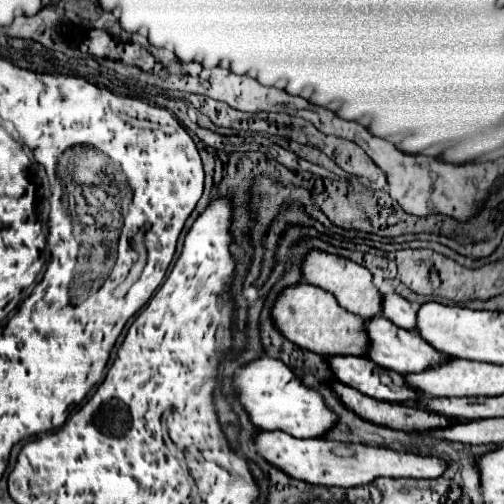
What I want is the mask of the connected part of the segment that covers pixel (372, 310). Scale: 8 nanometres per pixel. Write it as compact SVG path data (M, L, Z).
M310 249L304 255L300 269L302 269L304 281L314 283L316 287L332 293L336 297L338 305L342 305L346 311L350 311L362 319L370 319L374 315L380 315L380 291L374 287L372 273L366 267L362 267L346 257L330 255L322 249Z

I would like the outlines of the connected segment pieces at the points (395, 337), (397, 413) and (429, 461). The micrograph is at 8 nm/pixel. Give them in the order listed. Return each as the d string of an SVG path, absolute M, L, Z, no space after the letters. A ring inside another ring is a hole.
M374 317L374 321L366 321L366 333L370 333L370 353L366 353L366 359L372 359L374 363L398 373L418 373L448 357L430 347L422 337L418 337L418 333L398 329L392 321L386 321L384 317Z
M328 381L330 389L334 391L334 395L356 415L360 415L362 419L376 423L376 425L386 425L390 429L398 429L398 431L428 431L434 427L446 427L454 421L434 415L434 413L426 413L422 409L416 407L408 407L408 405L396 405L396 403L388 403L388 401L378 401L372 397L366 397L362 393L358 393L356 389L340 383L340 381Z
M258 431L252 435L252 447L272 467L280 469L288 477L306 481L310 485L324 485L324 487L358 487L374 481L376 477L434 479L442 475L446 469L446 463L436 457L422 457L412 453L398 453L390 449L324 441L324 439L298 439L298 437L290 437L284 431Z

